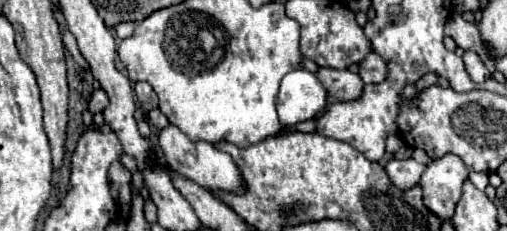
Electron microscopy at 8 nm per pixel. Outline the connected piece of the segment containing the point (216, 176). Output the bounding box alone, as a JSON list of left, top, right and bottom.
[160,125,242,191]

